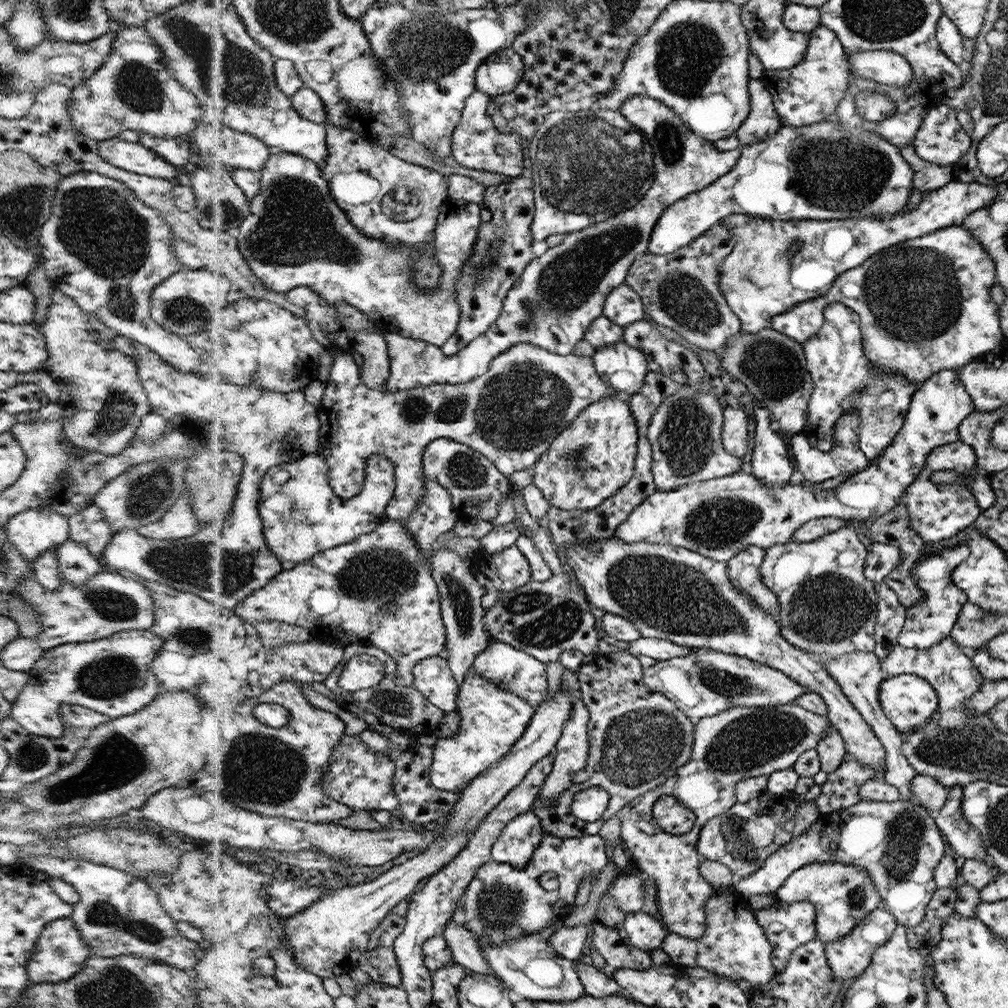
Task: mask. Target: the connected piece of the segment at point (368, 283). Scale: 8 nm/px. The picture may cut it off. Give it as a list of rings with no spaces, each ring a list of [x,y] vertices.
[[[285,151],[272,154],[262,171],[262,184],[262,194],[251,199],[253,213],[236,234],[254,273],[270,290],[287,293],[300,286],[310,286],[334,305],[356,305],[384,332],[424,340],[440,348],[458,334],[461,302],[456,284],[464,264],[472,256],[476,240],[479,240],[483,210],[481,205],[451,197],[446,200],[436,230],[436,255],[444,267],[444,278],[438,288],[420,288],[414,278],[418,254],[406,244],[402,246],[396,242],[384,242],[384,239],[366,236],[339,204],[331,181],[324,177],[322,166],[315,160]]]

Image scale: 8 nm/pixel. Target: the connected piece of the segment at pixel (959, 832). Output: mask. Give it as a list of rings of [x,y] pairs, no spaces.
[[[962,785],[949,788],[947,803],[936,814],[937,825],[948,835],[948,843],[956,854],[964,859],[989,861],[981,844],[982,836],[964,817],[963,792]]]

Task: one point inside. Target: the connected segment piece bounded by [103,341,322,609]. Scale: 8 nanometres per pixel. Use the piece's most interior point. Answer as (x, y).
(227, 562)

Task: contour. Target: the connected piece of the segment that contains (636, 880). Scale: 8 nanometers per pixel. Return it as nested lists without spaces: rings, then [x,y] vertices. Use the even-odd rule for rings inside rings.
[[[618,876],[610,889],[610,896],[616,900],[616,906],[625,912],[635,913],[644,909],[644,876]]]

